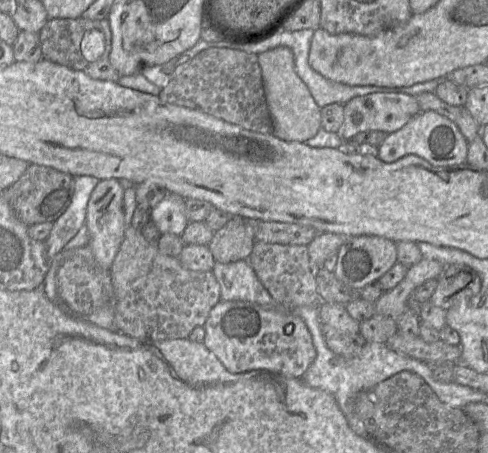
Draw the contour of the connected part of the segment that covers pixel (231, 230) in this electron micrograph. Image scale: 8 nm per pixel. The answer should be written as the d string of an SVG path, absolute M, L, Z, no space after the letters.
M235 216L214 232L208 244L215 262L248 260L255 244L254 230L245 218Z

